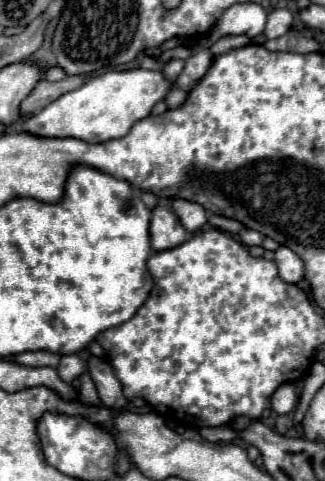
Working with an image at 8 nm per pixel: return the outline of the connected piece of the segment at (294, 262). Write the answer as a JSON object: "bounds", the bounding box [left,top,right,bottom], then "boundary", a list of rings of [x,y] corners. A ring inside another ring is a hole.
{"bounds":[274,246,304,282],"boundary":[[[280,246],[274,252],[274,262],[278,266],[278,276],[284,282],[298,282],[304,276],[304,262],[286,246]]]}

